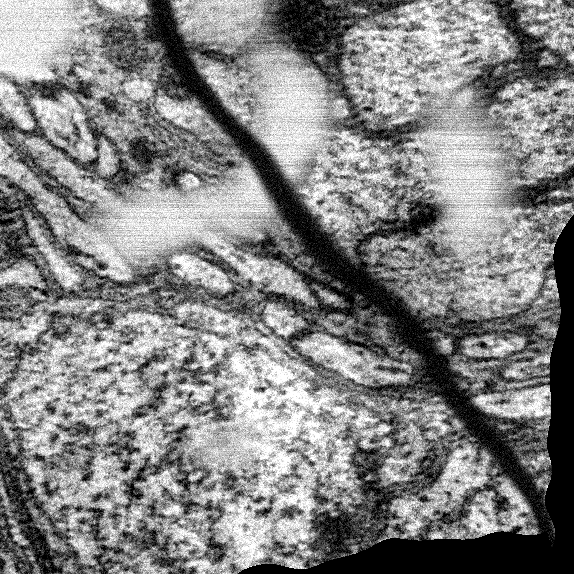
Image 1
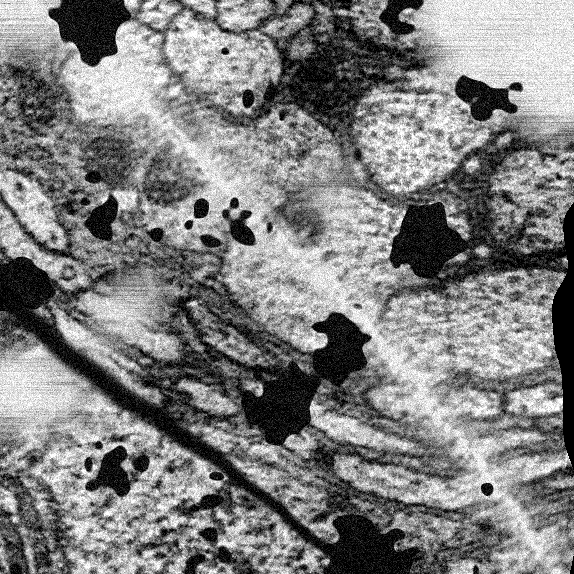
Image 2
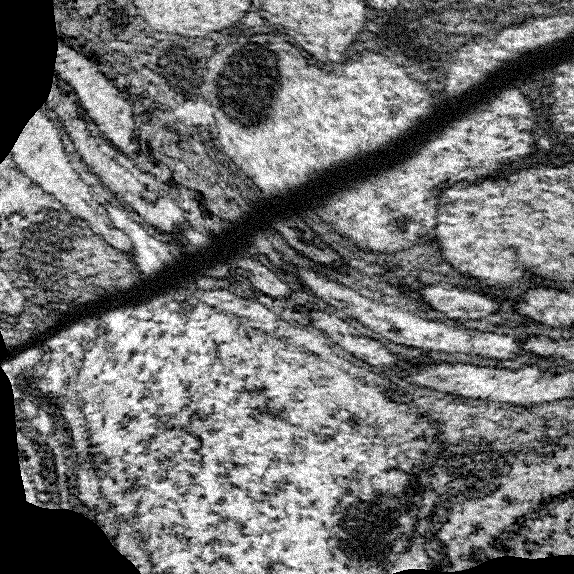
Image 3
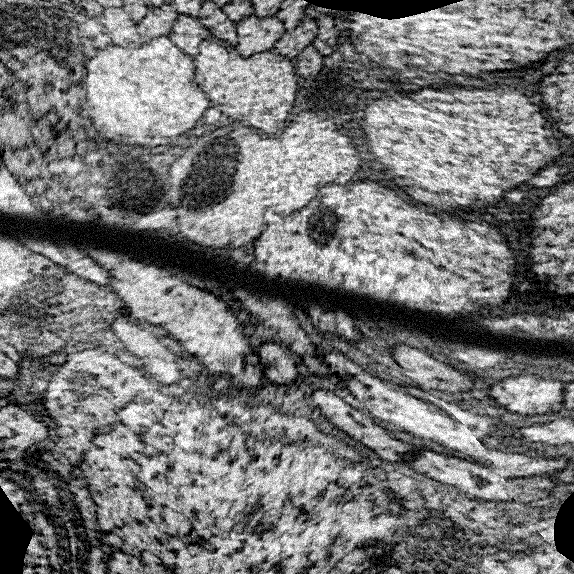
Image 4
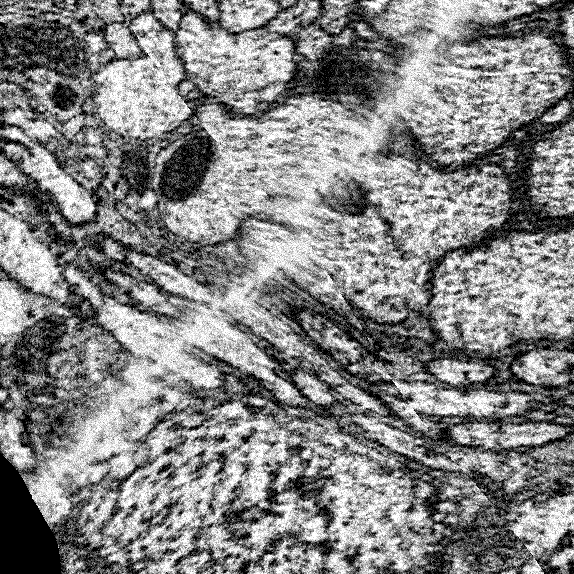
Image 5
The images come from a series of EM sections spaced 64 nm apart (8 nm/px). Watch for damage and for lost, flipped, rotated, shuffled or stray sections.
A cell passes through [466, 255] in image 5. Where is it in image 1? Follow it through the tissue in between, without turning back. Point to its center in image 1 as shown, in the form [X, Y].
[476, 265]

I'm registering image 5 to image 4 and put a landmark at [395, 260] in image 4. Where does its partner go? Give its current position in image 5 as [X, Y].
[429, 218]

